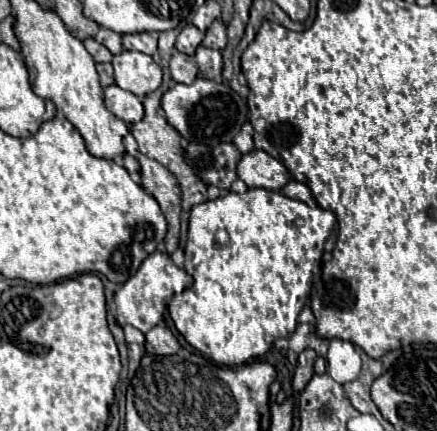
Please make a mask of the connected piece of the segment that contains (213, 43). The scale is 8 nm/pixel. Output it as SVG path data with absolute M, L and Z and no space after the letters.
M215 21L207 33L205 33L205 39L203 39L203 45L209 47L209 49L225 49L227 45L227 33L225 33L225 25L221 21Z

